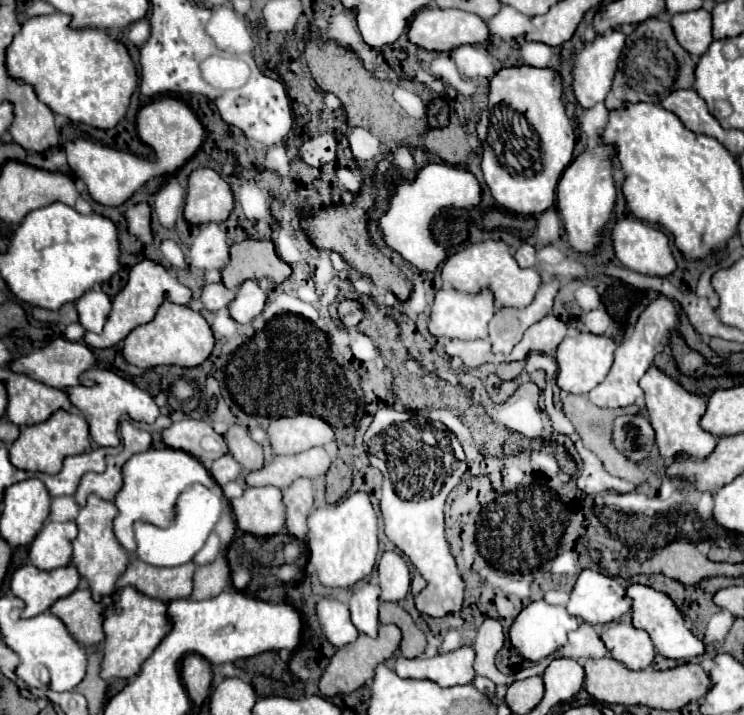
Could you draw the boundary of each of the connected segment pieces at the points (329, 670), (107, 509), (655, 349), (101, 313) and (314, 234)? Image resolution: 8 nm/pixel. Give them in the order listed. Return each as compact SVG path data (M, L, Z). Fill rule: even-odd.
M386 624L386 626L380 626L378 628L378 636L376 638L368 638L364 634L360 634L352 644L348 646L342 646L328 662L322 678L320 678L320 694L326 696L326 698L332 698L332 696L338 696L338 694L350 694L354 690L358 690L360 686L366 684L368 678L372 678L374 674L374 668L388 660L396 648L400 646L400 628L398 626L392 626L392 624Z
M88 496L86 506L80 508L80 514L76 518L78 524L78 536L72 540L74 554L72 554L72 564L76 566L78 574L88 582L92 598L100 602L102 596L114 594L114 584L118 576L126 570L128 566L128 552L116 542L116 536L112 532L112 522L116 518L116 506L114 502L106 502L98 496Z
M660 296L656 298L638 318L634 330L630 332L628 338L624 338L616 352L614 352L614 364L610 368L610 374L606 376L606 380L596 386L596 390L592 390L588 394L588 398L600 406L600 408L624 408L624 406L630 406L634 404L640 396L644 396L644 390L640 388L640 378L644 376L644 372L652 366L652 360L658 352L662 352L664 345L668 341L670 336L670 330L668 328L674 328L678 322L678 312L676 312L676 306L672 300Z
M88 290L80 300L76 300L76 310L80 314L80 324L88 332L100 334L104 322L110 314L110 298L102 290Z
M362 188L362 194L358 194L356 202L352 202L348 206L344 206L344 204L334 206L336 210L318 210L314 216L302 216L300 218L300 226L306 232L308 240L316 248L338 252L344 262L348 262L358 272L370 276L378 288L392 292L398 300L406 300L410 296L410 292L412 292L412 282L400 272L400 268L390 258L386 258L368 240L366 212L374 204L374 196L376 196L376 192L372 188Z

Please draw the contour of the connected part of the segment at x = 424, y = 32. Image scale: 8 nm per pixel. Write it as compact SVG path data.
M422 8L414 14L408 26L408 40L424 50L436 52L450 52L464 44L482 44L488 38L486 22L470 12L464 10L442 10L442 8Z

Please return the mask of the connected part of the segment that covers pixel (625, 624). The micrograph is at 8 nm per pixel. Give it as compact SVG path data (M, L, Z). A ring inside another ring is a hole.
M628 620L604 626L600 638L612 654L612 658L630 670L648 668L656 656L650 636L644 630L634 628Z

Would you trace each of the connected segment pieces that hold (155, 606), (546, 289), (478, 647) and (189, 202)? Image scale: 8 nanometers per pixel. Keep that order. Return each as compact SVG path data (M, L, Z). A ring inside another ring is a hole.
M132 586L122 588L114 604L104 610L104 658L100 662L100 676L104 680L110 678L134 678L140 672L144 660L154 652L160 640L168 634L170 622L166 616L166 604L162 600L144 596L136 592Z
M550 278L544 282L534 298L534 302L522 310L496 310L492 322L490 322L490 342L494 352L508 354L516 342L520 342L524 330L544 316L550 314L554 296L560 288L560 282L556 278Z
M488 618L480 628L478 628L478 636L474 640L474 652L476 652L476 662L474 662L474 670L480 676L490 678L494 684L506 684L510 686L516 678L512 676L504 676L494 668L494 658L496 652L502 648L504 644L504 632L502 626Z
M198 168L188 176L184 218L190 224L224 222L232 212L230 186L212 168Z

